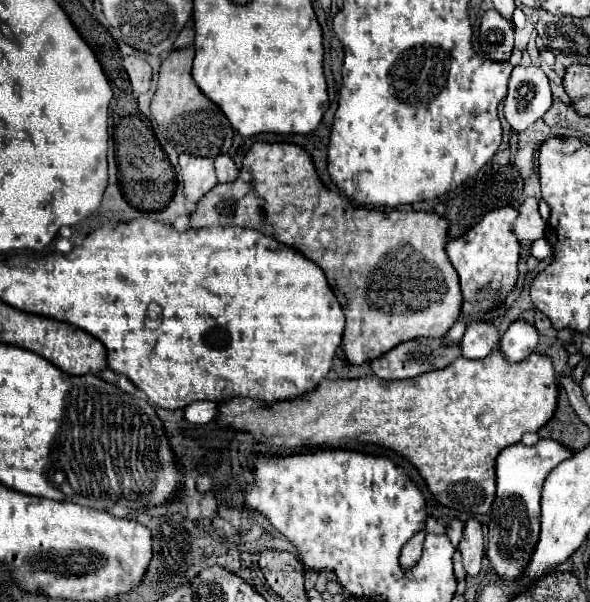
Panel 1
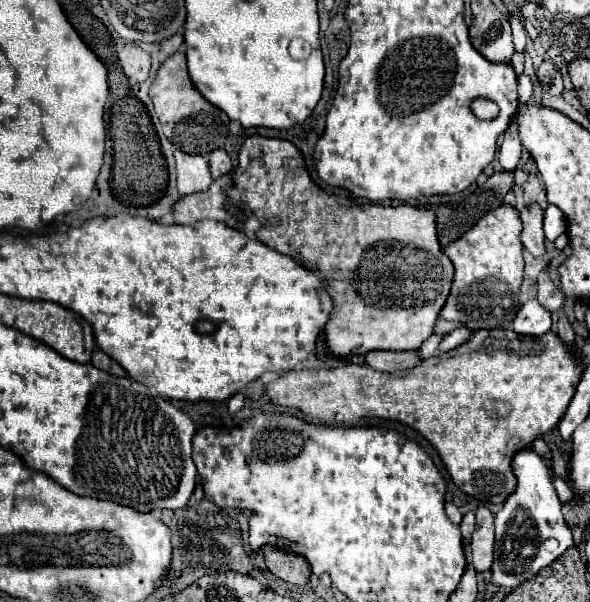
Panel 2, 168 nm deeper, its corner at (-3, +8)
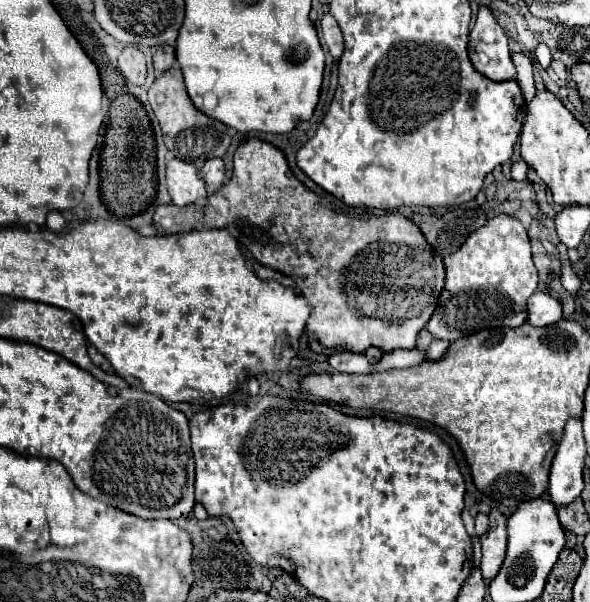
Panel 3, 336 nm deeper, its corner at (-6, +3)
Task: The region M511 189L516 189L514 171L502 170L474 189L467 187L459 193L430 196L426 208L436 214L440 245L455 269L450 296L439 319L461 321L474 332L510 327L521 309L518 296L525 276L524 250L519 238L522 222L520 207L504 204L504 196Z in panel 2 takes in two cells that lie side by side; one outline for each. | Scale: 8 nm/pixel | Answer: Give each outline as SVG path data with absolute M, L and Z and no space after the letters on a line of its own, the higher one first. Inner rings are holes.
M502 170L499 173L493 173L484 185L478 185L478 187L467 187L466 190L460 191L459 193L447 194L447 195L435 195L436 197L430 196L428 201L428 208L434 211L436 214L436 224L440 245L443 248L448 243L456 241L465 235L467 231L472 228L477 221L495 211L496 208L504 204L504 196L506 193L516 189L514 183L514 171Z
M500 205L477 221L461 238L443 247L454 264L455 274L450 296L439 319L461 321L473 332L511 326L516 312L521 309L518 296L525 276L524 250L519 238L522 232L519 210L518 205Z

